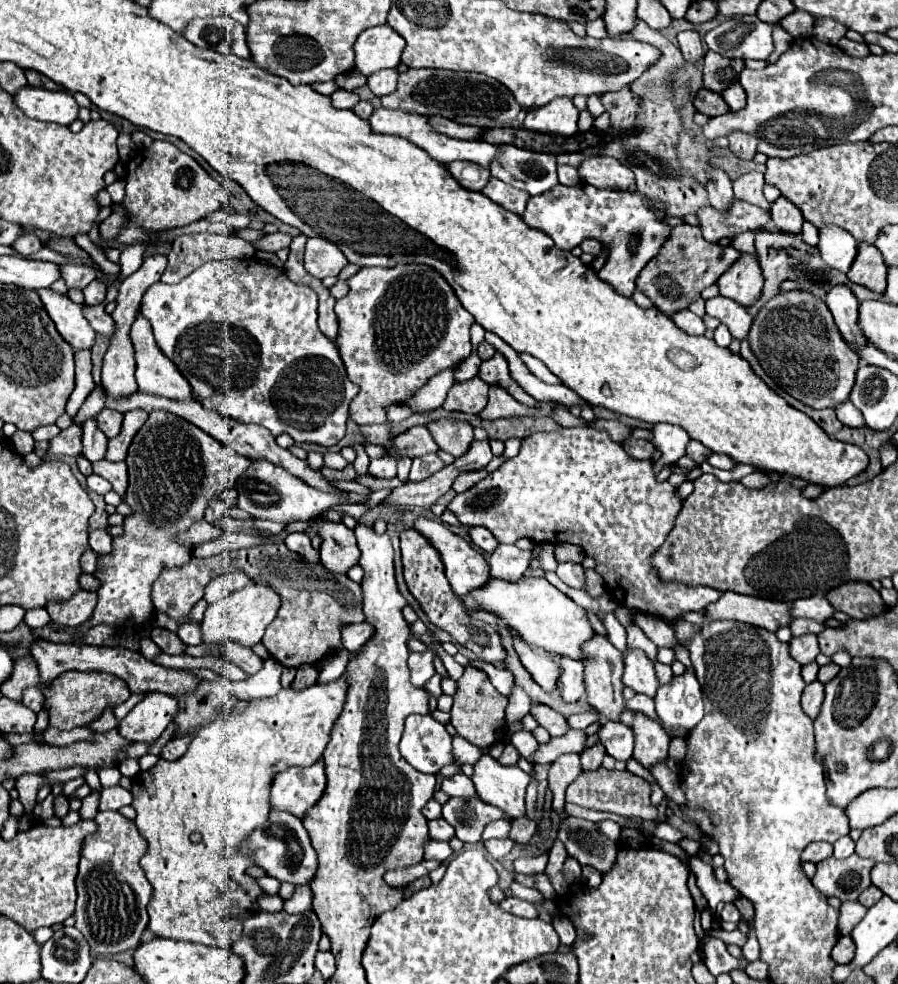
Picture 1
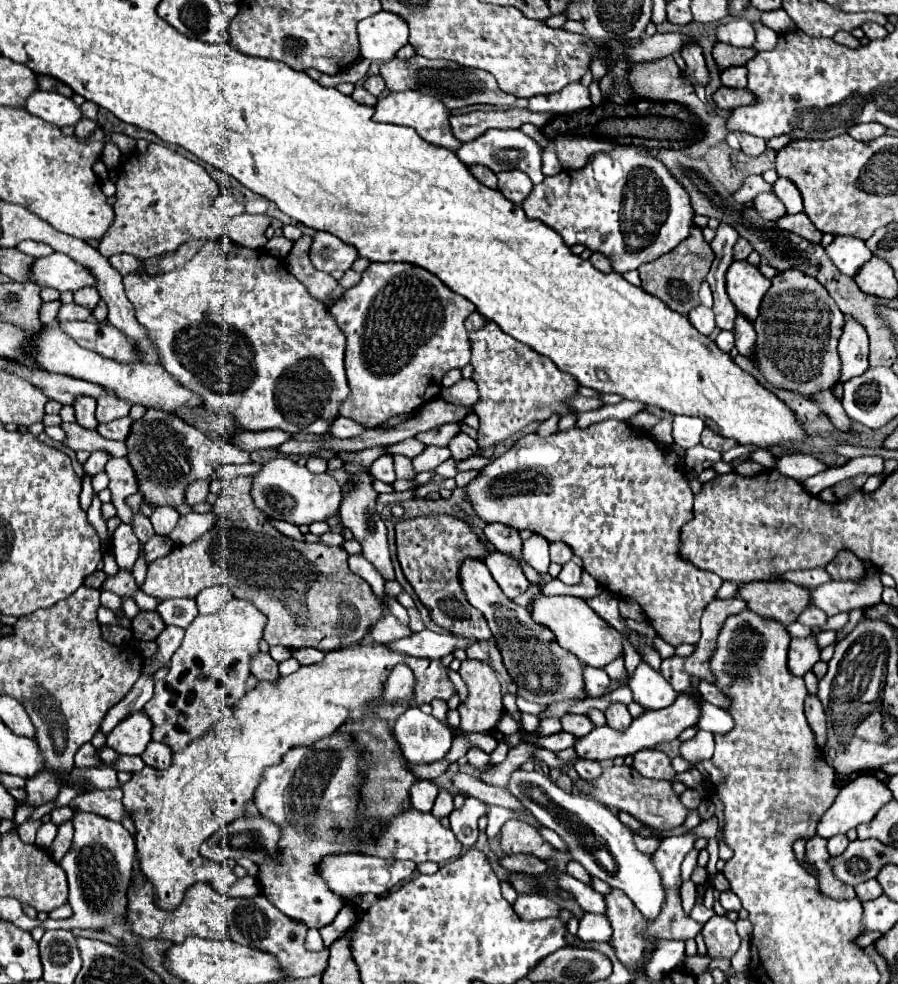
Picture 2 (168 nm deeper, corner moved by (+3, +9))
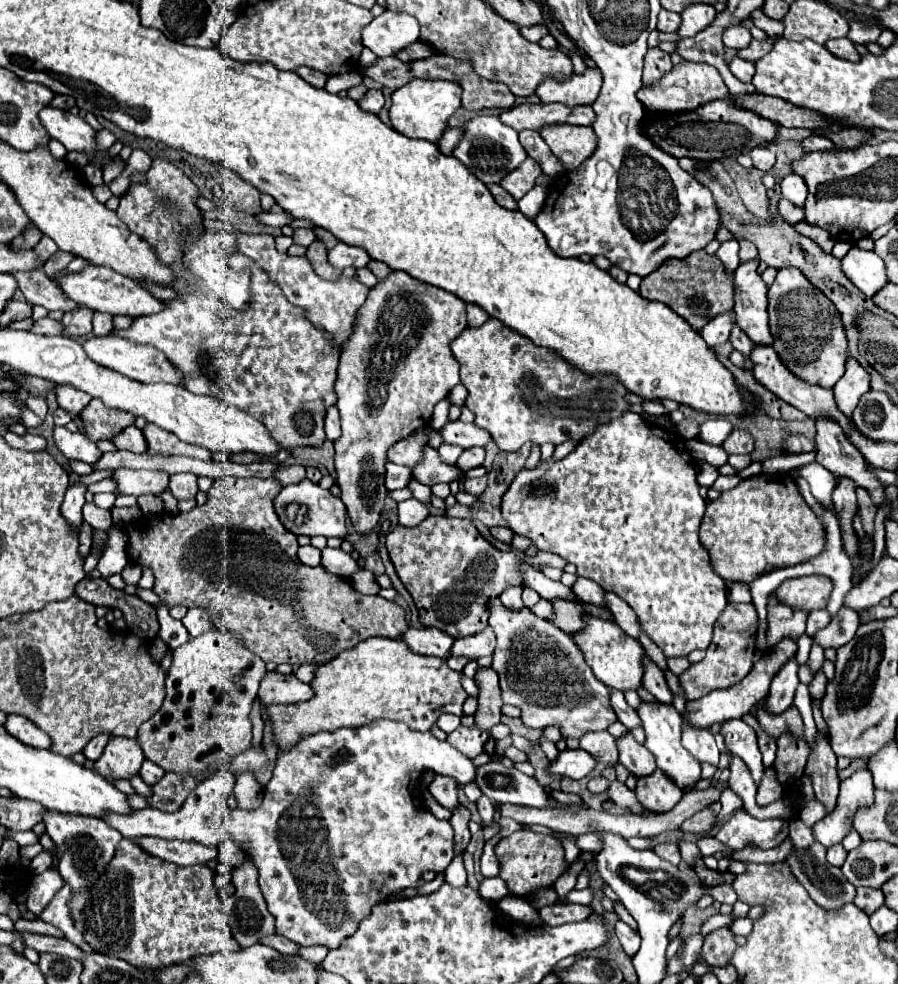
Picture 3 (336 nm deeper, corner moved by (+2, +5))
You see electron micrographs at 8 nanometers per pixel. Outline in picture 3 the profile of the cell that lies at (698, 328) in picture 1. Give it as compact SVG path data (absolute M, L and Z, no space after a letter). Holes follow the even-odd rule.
M721 313L721 315L717 315L715 319L711 319L711 321L705 325L705 329L701 331L701 337L707 341L709 347L727 343L733 325L735 325L733 313Z

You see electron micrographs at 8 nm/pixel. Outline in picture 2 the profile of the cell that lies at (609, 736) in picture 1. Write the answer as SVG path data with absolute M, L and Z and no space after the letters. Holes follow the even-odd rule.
M678 697L670 707L666 709L658 709L658 711L646 711L644 715L632 719L632 723L628 725L628 729L624 731L618 731L618 729L612 729L610 725L602 725L602 727L594 727L592 733L588 733L588 737L580 737L576 741L576 751L578 751L578 757L584 757L584 759L596 759L596 761L602 761L602 759L614 759L614 757L626 757L626 755L634 755L636 751L644 749L644 747L654 747L654 745L660 745L660 743L668 743L668 741L674 741L684 729L688 727L694 727L696 721L700 717L700 707L698 703L692 699L692 697Z

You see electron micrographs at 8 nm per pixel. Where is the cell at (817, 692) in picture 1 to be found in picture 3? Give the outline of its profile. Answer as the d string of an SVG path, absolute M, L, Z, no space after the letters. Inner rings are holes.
M821 735L817 743L811 745L811 755L807 761L805 771L811 775L815 797L825 805L825 813L829 815L837 807L837 793L839 793L839 779L837 779L837 757Z

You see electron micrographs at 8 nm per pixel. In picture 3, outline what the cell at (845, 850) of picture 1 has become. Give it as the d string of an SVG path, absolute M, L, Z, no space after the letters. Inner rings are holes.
M833 845L833 847L827 849L827 861L829 861L831 865L835 865L835 867L841 867L841 865L843 865L845 855L847 855L847 851L845 851L841 845Z

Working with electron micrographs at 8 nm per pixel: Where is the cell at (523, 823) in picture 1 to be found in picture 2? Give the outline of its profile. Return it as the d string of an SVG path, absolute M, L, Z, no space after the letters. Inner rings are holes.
M510 819L502 827L502 849L504 853L530 853L538 859L548 859L554 855L554 849L550 843L546 843L540 833L520 819Z

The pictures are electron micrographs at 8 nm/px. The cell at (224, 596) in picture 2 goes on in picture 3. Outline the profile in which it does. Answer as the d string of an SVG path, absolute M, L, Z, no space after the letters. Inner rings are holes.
M189 609L187 615L181 619L185 629L189 631L191 637L199 637L201 633L207 633L213 625L209 625L209 615L205 609Z

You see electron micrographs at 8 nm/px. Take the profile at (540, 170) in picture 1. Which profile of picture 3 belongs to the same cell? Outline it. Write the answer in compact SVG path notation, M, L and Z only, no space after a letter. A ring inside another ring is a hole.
M477 115L463 125L461 143L457 143L457 147L453 149L453 157L459 159L463 165L467 165L467 169L479 181L483 181L485 185L493 185L501 183L505 175L517 169L527 159L527 153L519 143L517 131L503 125L497 115Z

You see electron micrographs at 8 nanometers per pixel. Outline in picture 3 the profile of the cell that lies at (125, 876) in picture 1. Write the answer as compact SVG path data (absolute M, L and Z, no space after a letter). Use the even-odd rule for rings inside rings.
M47 811L43 815L43 823L45 823L45 833L53 839L57 847L59 873L71 885L73 891L87 889L91 883L95 883L95 879L105 871L107 863L115 855L117 843L123 839L119 831L115 831L111 825L107 825L101 819Z

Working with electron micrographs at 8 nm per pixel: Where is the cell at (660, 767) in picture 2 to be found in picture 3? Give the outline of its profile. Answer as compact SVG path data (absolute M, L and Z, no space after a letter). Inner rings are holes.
M659 769L653 775L637 781L635 795L637 801L641 801L641 805L651 813L665 813L673 809L683 797L681 789L677 789L677 785L669 781L669 777L659 773Z

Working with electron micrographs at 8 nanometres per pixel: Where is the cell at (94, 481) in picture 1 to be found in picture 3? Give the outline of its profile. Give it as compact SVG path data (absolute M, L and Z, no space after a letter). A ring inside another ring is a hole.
M103 479L87 487L91 493L117 493L117 483L113 479Z

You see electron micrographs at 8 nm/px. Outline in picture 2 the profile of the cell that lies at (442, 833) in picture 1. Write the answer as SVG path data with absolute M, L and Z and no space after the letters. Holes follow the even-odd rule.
M440 789L440 795L436 797L436 803L432 807L432 815L436 819L444 819L444 817L448 817L452 813L452 809L454 809L454 805L452 805L452 793Z

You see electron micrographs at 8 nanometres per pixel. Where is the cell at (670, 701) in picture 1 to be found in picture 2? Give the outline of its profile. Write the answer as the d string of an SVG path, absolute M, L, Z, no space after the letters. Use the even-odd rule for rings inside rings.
M690 689L686 691L684 695L692 695L696 697L696 701L700 701L700 709L704 709L704 717L700 717L698 721L698 727L704 729L704 731L710 731L710 733L728 733L734 725L732 725L732 717L728 713L724 713L724 709L716 707L716 705L710 705L698 689Z

